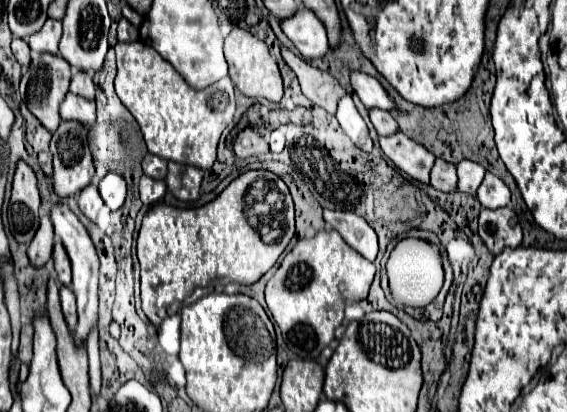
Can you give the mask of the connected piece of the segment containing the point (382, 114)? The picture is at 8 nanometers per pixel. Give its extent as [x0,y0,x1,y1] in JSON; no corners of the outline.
[369,107,399,135]

